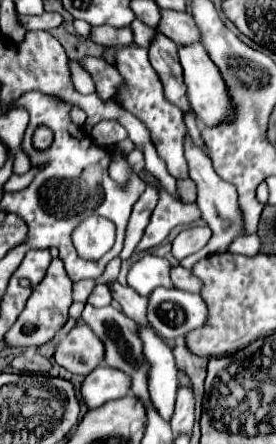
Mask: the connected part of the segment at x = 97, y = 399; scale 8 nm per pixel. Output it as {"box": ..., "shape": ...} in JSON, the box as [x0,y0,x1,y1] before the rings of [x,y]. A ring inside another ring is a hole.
{"box":[81,364,131,408],"shape":[[[107,364],[97,366],[81,384],[81,398],[89,408],[99,408],[107,400],[123,398],[131,392],[131,378],[123,370]]]}

